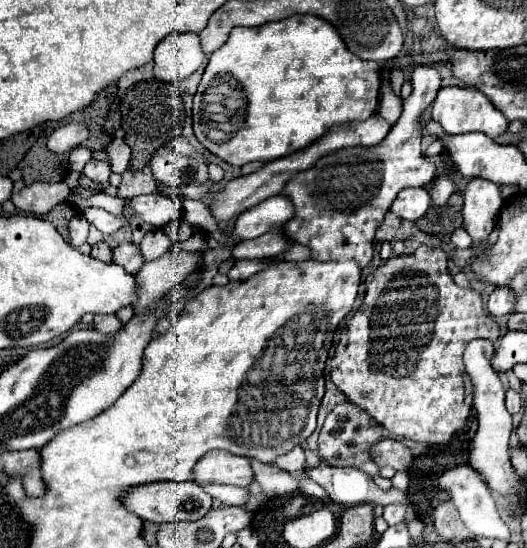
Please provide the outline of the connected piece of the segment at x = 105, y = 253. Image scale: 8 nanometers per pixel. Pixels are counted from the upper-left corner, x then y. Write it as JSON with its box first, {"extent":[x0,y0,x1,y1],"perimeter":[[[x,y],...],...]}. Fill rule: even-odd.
{"extent":[91,242,111,262],"perimeter":[[[99,242],[97,246],[91,248],[91,256],[97,260],[103,260],[103,262],[111,262],[111,248],[105,242]]]}

